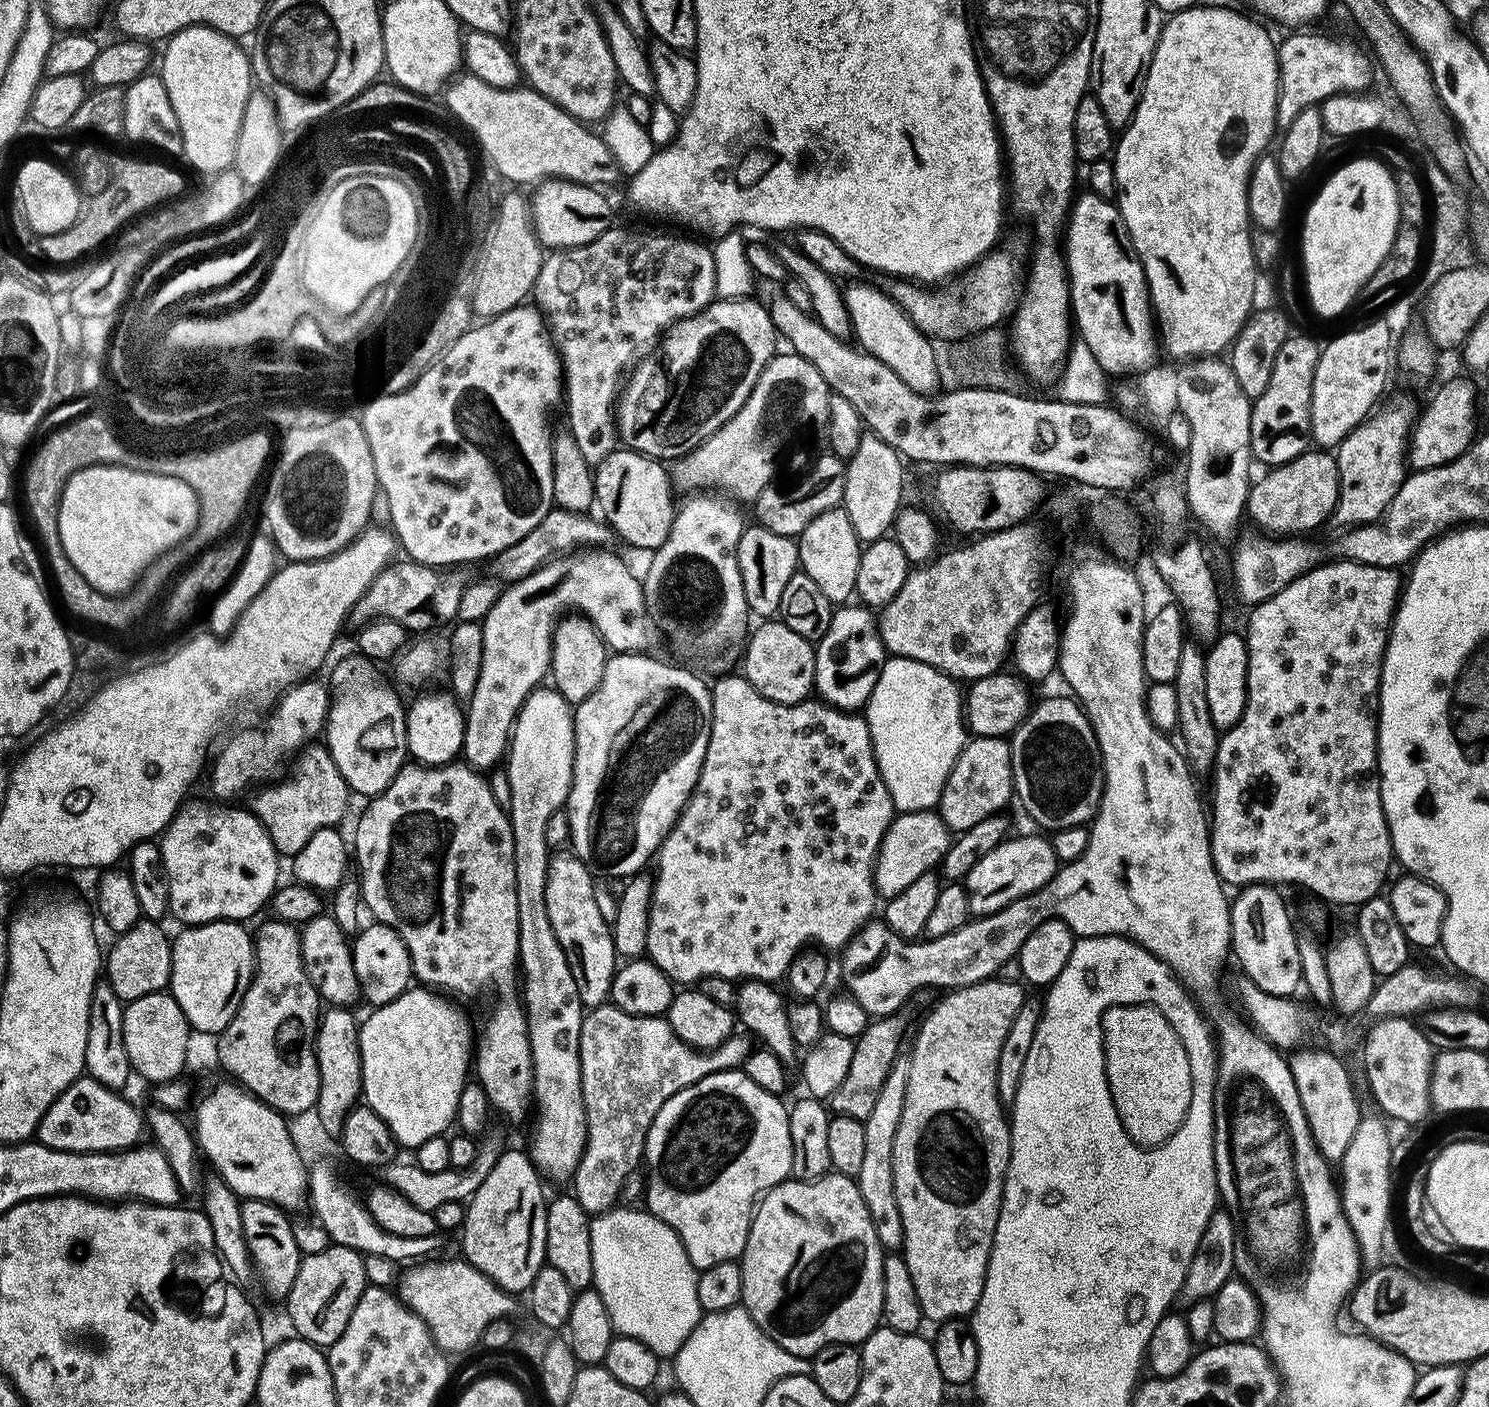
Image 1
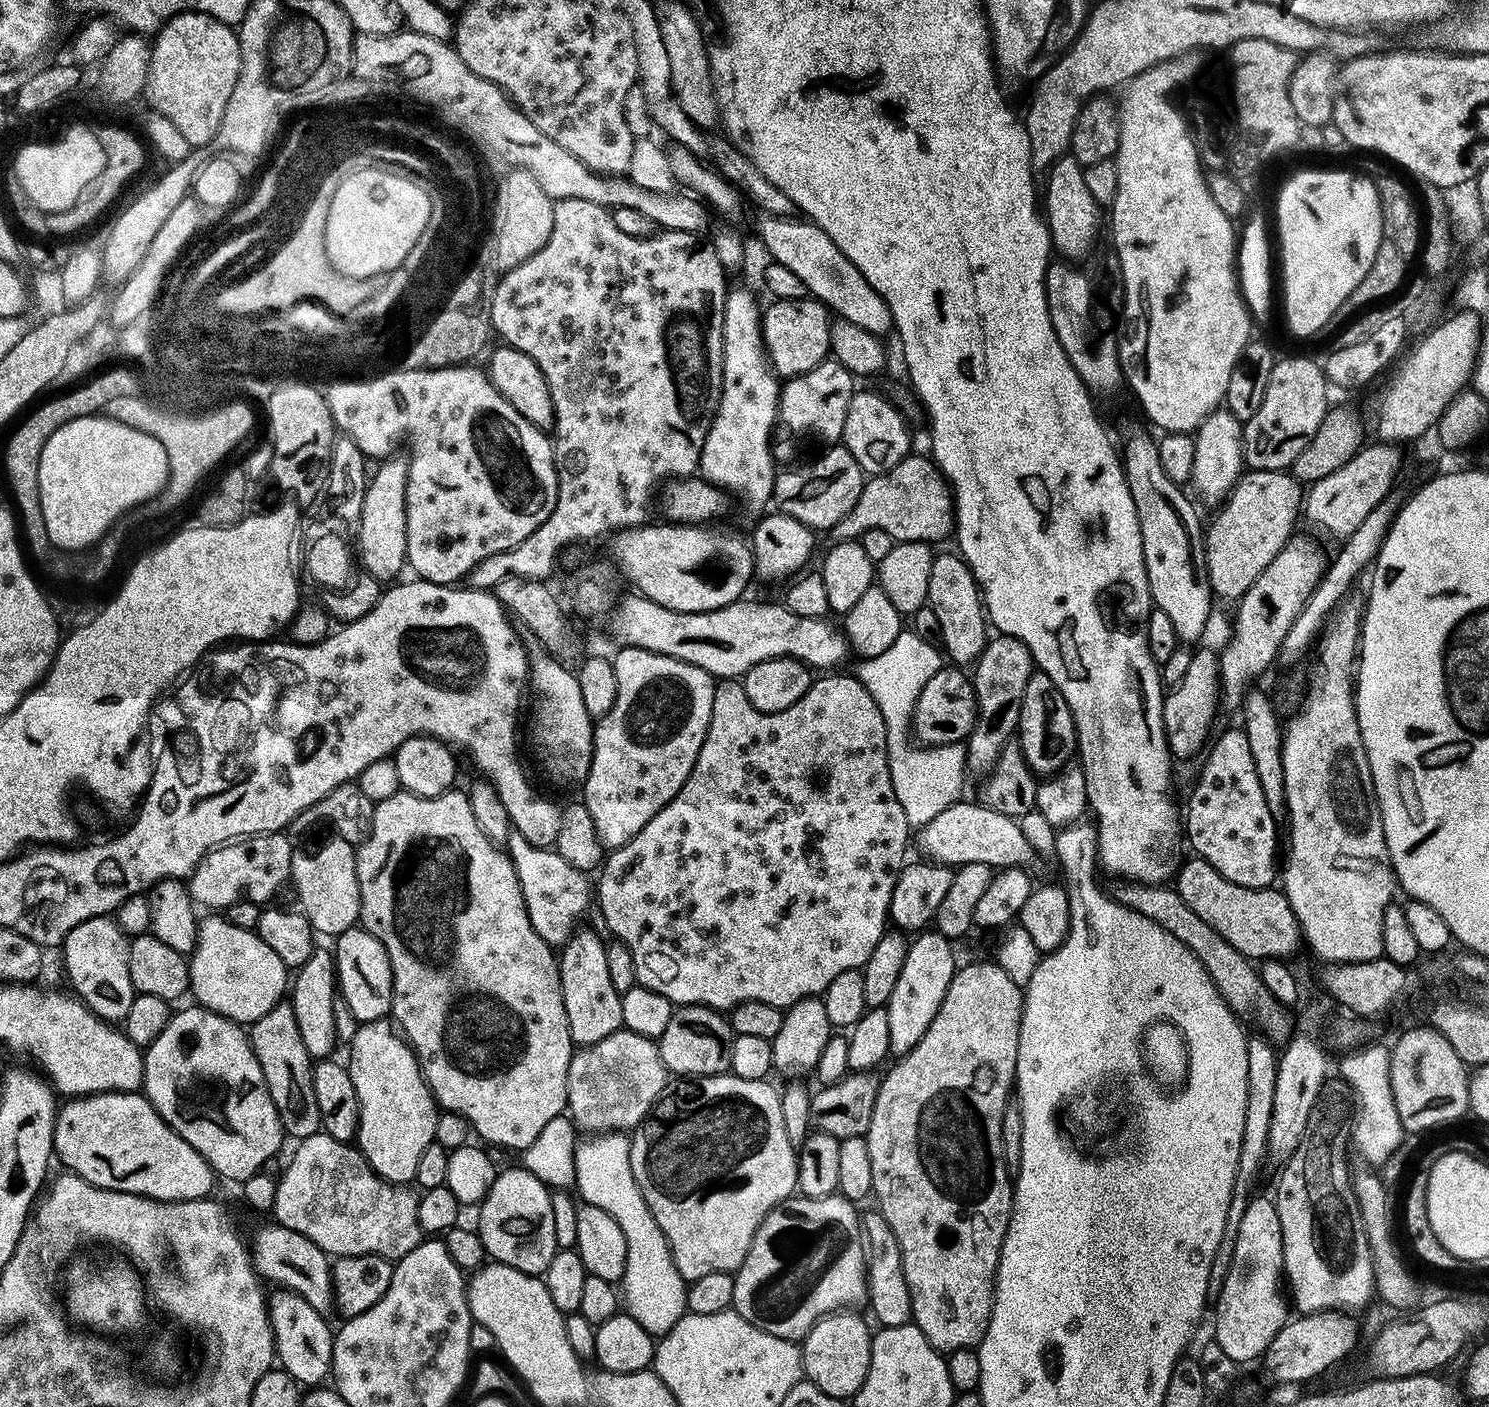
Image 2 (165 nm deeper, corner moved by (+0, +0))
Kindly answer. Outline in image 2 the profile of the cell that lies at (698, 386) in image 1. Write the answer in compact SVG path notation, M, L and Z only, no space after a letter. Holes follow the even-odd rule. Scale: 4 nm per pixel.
M815 298L803 300L777 300L763 309L760 317L760 332L764 336L764 350L776 370L777 377L791 378L814 370L829 359L830 312Z

